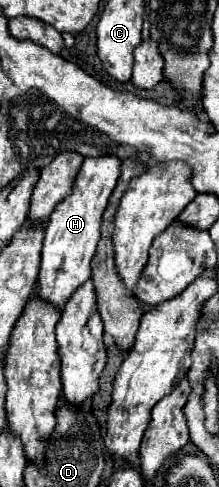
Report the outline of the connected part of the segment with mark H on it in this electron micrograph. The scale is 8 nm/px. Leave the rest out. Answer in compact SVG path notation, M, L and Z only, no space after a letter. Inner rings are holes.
M98 157L96 161L86 159L76 175L72 195L58 203L56 211L50 215L42 247L42 265L36 281L36 295L62 309L74 291L90 279L90 261L96 253L96 243L100 239L100 219L106 209L108 197L120 177L120 161L116 157Z

